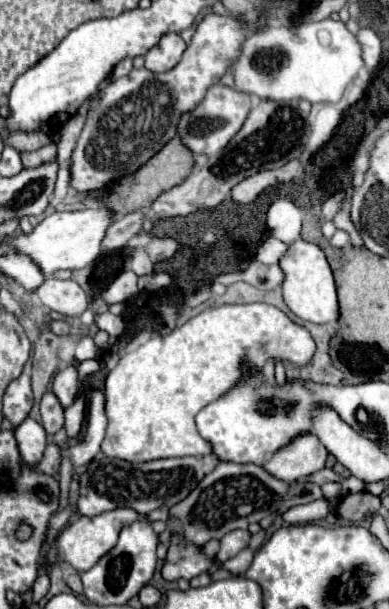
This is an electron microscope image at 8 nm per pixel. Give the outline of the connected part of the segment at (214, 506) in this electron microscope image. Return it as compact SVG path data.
M220 462L204 480L194 488L188 498L170 508L170 514L180 520L180 534L198 546L204 546L212 538L222 538L224 534L242 528L246 530L252 522L260 522L272 512L284 514L286 510L302 504L310 504L314 500L326 500L330 504L330 514L336 514L336 508L342 500L342 494L334 498L326 498L318 484L310 480L296 480L286 484L274 476L270 476L262 466L254 464L232 464Z

